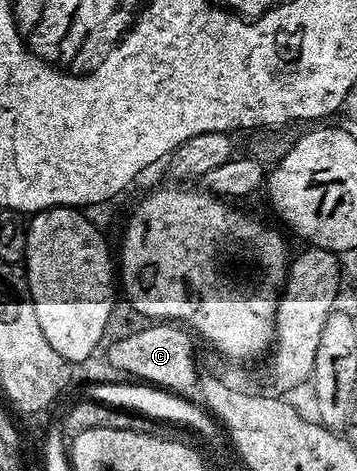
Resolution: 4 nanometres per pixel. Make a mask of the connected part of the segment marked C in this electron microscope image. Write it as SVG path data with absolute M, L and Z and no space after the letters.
M156 321L151 325L141 326L138 331L131 331L126 337L112 339L108 347L108 359L120 371L125 371L125 376L136 381L143 381L145 384L153 384L159 388L165 388L171 392L188 393L188 390L195 388L198 383L196 375L196 351L192 348L192 339L184 331L183 326L172 321Z

